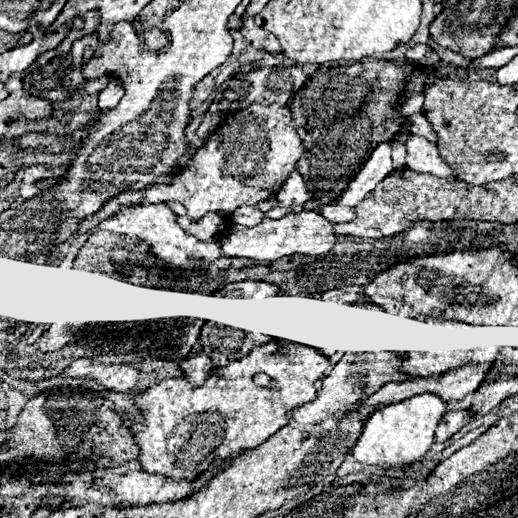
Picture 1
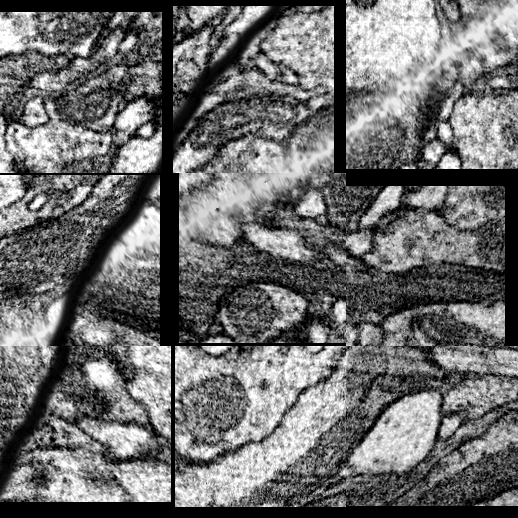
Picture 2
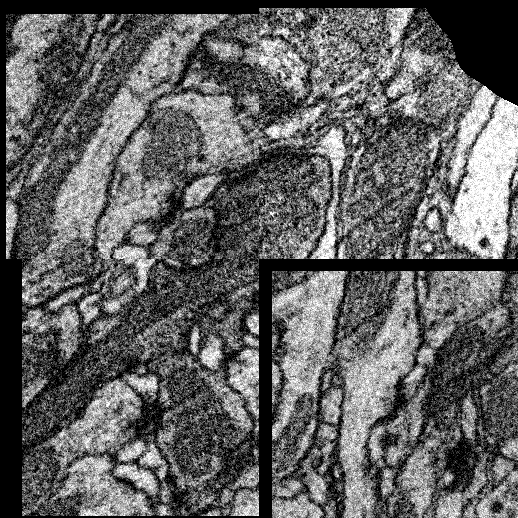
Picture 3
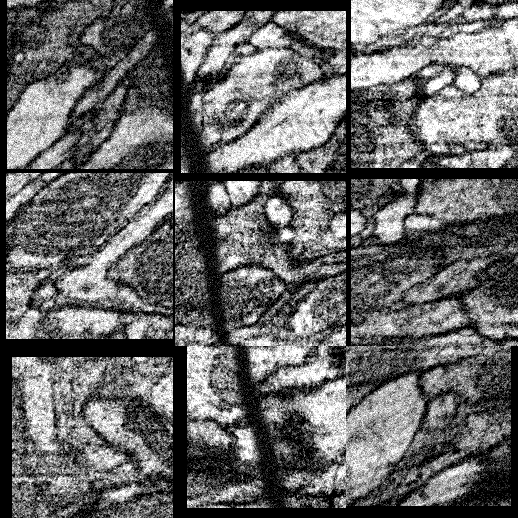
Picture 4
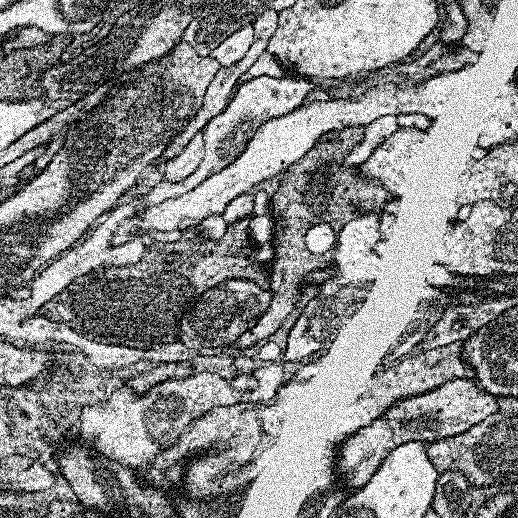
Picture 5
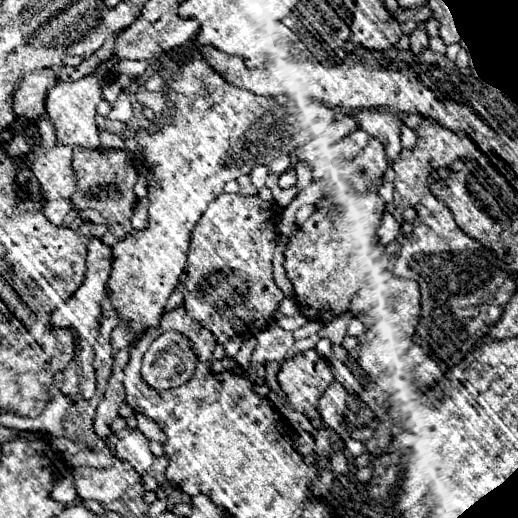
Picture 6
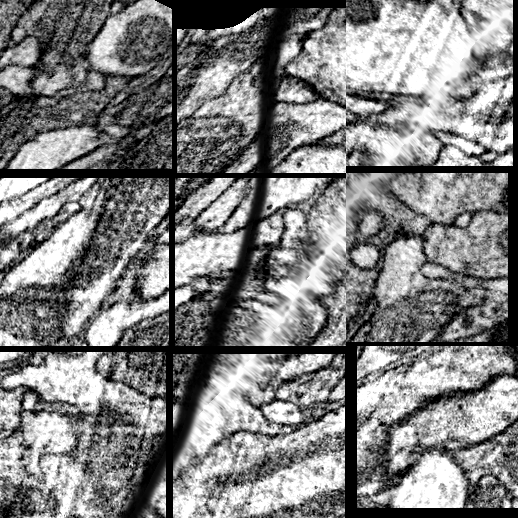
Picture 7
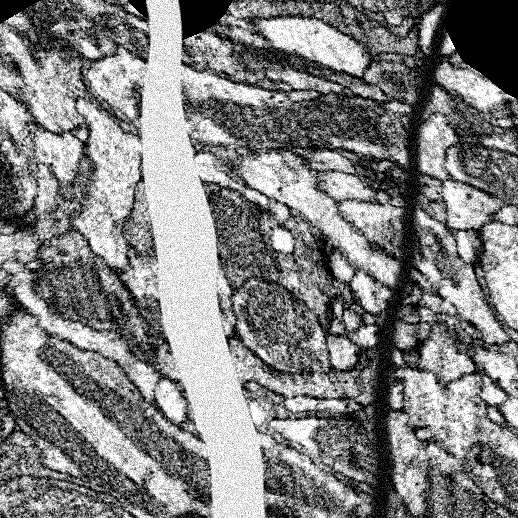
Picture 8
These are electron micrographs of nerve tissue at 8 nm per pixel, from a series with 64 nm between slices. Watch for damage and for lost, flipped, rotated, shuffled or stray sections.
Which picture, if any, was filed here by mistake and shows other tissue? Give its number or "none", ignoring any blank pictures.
6

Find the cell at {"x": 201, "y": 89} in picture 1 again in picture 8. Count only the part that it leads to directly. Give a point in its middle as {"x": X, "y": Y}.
{"x": 344, "y": 186}

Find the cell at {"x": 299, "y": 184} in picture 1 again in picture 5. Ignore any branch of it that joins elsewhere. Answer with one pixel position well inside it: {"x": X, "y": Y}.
{"x": 262, "y": 230}

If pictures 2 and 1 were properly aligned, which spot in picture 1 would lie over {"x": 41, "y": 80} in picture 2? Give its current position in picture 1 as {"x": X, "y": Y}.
{"x": 6, "y": 62}

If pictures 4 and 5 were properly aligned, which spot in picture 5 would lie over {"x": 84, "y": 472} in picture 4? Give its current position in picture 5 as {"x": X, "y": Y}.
{"x": 33, "y": 484}

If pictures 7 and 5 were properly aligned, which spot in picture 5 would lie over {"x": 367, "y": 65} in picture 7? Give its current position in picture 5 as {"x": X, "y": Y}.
{"x": 335, "y": 48}

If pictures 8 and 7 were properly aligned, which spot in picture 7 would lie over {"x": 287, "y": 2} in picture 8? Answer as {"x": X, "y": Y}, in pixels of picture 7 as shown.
{"x": 2, "y": 152}

